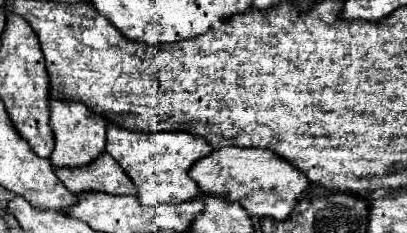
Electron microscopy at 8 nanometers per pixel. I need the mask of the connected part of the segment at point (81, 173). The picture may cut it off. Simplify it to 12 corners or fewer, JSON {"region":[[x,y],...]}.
{"region":[[107,152],[89,166],[55,168],[73,194],[135,196],[129,176]]}

